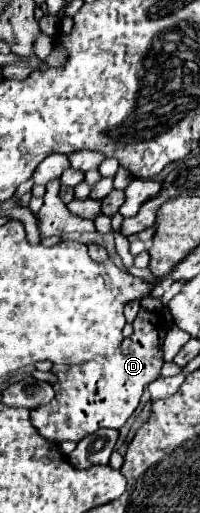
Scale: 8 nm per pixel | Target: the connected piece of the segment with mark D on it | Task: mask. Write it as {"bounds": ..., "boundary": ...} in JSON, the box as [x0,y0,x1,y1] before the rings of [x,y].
{"bounds":[32,308,166,442],"boundary":[[[140,308],[134,320],[134,334],[124,338],[112,358],[94,358],[94,362],[84,362],[78,366],[52,366],[58,376],[54,384],[56,396],[50,404],[40,406],[32,412],[34,428],[52,442],[80,442],[84,436],[96,432],[98,428],[122,428],[126,420],[134,414],[144,386],[160,376],[162,360],[162,340],[166,334],[166,324],[160,314]]]}

